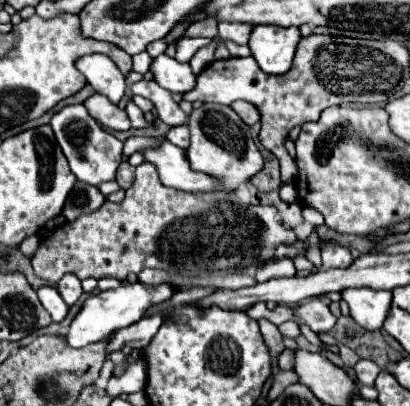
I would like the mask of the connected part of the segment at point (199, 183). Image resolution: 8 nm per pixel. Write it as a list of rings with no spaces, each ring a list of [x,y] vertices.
[[[167,140],[157,144],[155,148],[141,150],[141,154],[157,168],[163,186],[177,188],[183,192],[211,192],[221,188],[219,180],[211,176],[207,178],[207,174],[203,172],[193,172],[187,162],[187,152]]]

